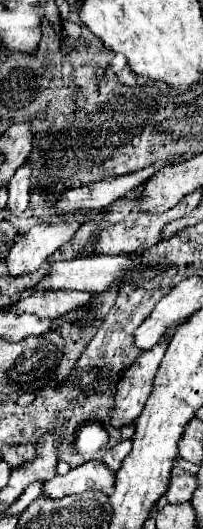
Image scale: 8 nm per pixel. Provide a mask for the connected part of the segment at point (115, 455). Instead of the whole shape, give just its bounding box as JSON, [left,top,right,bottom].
[104,438,132,470]

